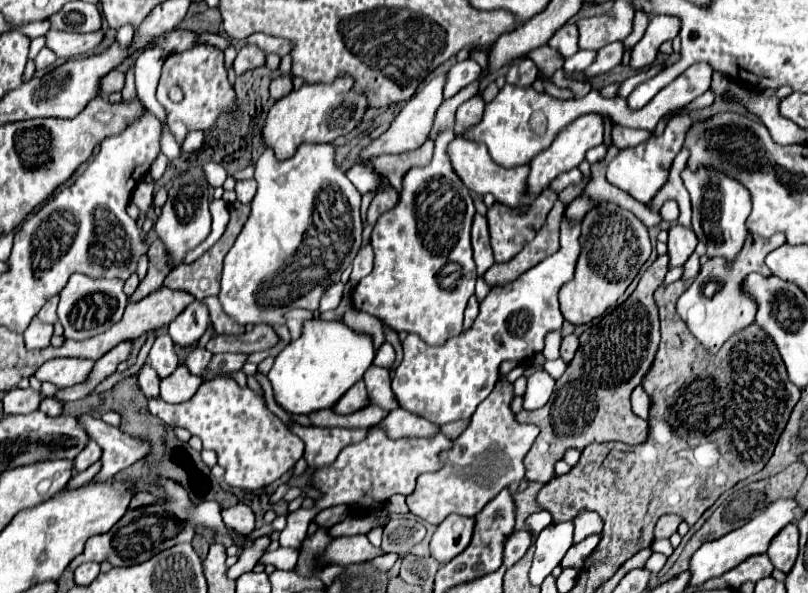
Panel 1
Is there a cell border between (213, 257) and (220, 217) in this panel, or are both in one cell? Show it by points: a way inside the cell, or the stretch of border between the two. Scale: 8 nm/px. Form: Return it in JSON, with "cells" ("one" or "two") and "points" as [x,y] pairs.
{"cells":"two","points":[[184,263],[191,263],[200,258],[221,238],[230,220],[228,205]]}

